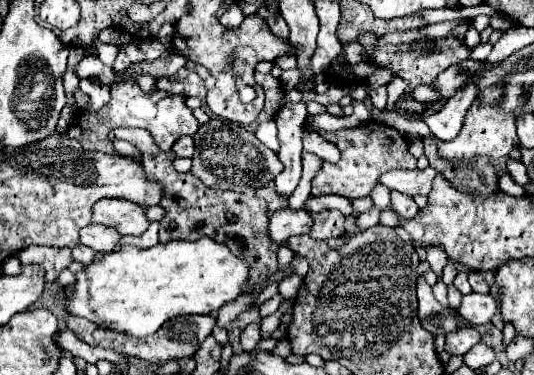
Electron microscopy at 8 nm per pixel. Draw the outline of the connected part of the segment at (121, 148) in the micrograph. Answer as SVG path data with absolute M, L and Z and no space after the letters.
M115 141L115 153L123 157L135 157L141 163L141 151L135 149L129 141Z

